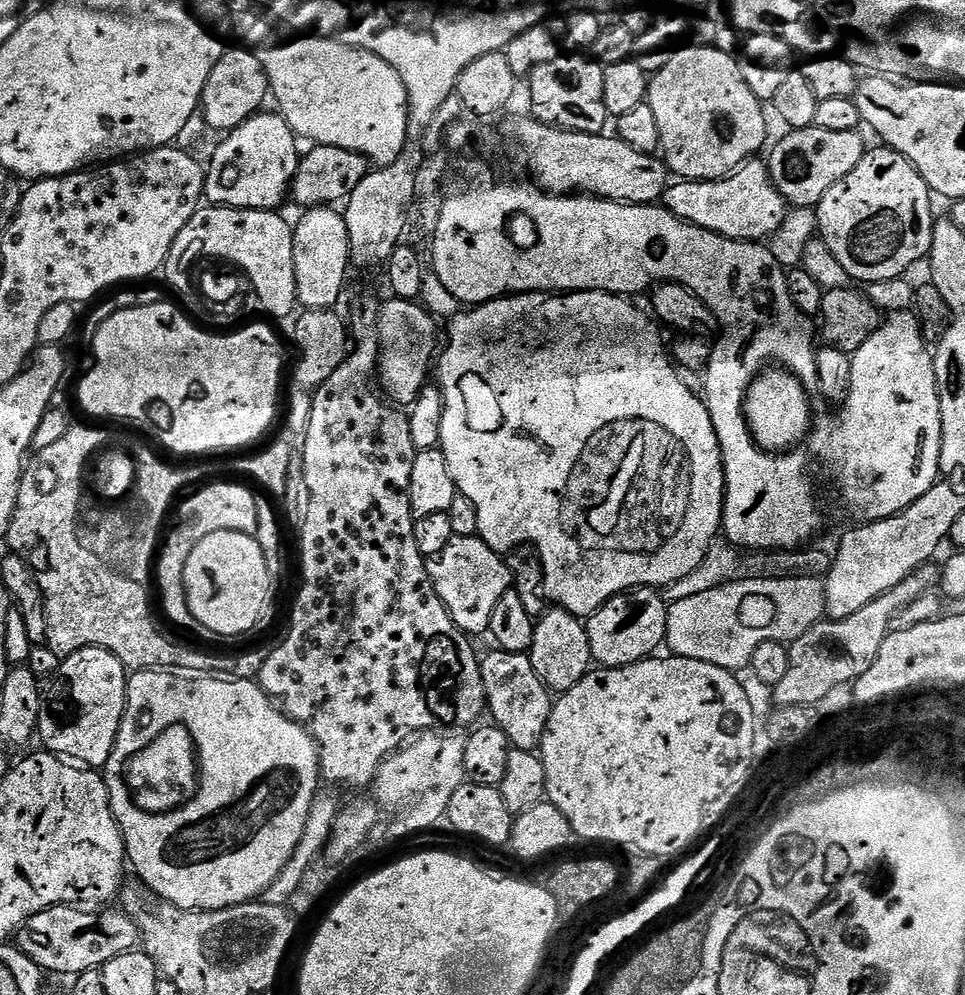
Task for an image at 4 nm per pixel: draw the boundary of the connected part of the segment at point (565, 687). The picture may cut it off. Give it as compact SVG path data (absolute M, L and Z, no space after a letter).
M552 606L535 621L535 625L530 649L534 670L553 693L568 692L574 686L578 686L578 682L582 682L582 678L594 664L585 621L564 608Z

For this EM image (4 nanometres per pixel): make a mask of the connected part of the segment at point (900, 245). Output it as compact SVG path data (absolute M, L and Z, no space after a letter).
M879 146L865 151L862 162L842 178L821 198L815 209L818 236L826 242L830 254L838 258L841 273L845 277L853 276L856 280L864 280L865 285L883 280L898 280L905 275L907 268L912 268L921 259L927 257L932 245L933 193L928 183L921 178L918 170L902 154L890 147Z

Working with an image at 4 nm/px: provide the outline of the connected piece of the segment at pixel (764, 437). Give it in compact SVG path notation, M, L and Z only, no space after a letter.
M772 366L760 373L744 399L744 417L756 444L773 454L792 450L808 432L812 424L812 404L808 401L809 389L791 372Z

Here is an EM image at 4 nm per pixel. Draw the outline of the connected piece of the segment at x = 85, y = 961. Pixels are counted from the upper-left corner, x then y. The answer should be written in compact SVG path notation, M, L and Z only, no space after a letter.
M56 904L34 914L16 933L15 943L45 973L61 972L67 978L75 978L91 968L103 969L106 962L137 947L140 931L119 907L104 906L101 912L87 912L84 908L87 907Z

